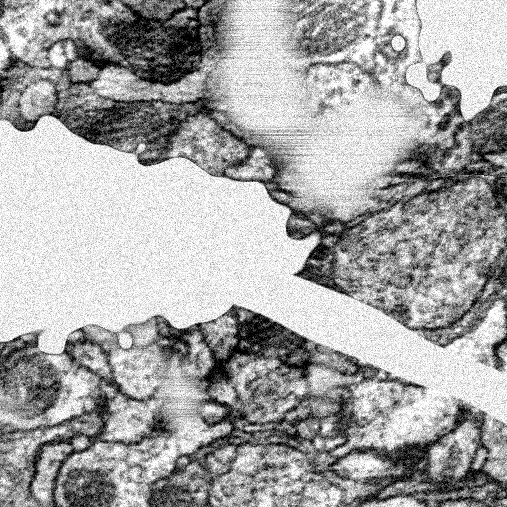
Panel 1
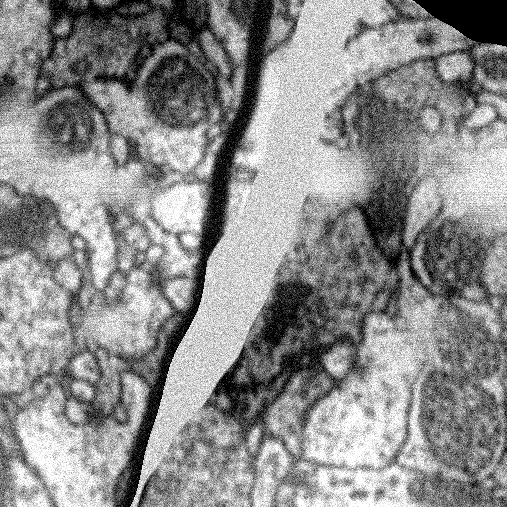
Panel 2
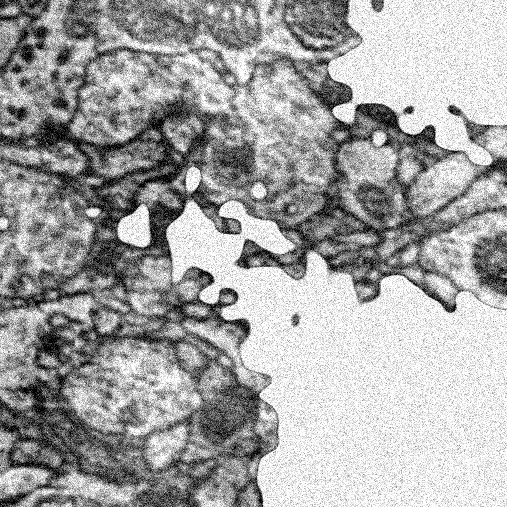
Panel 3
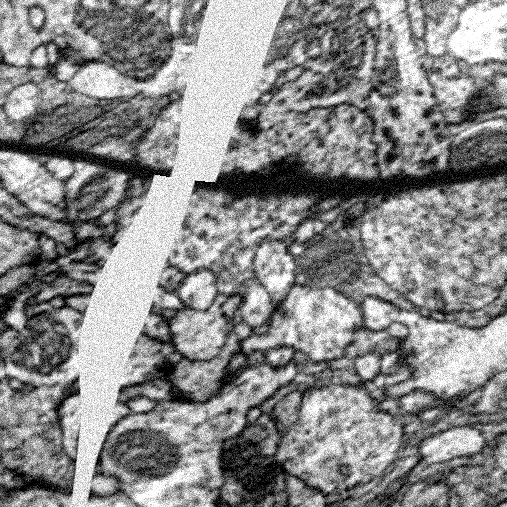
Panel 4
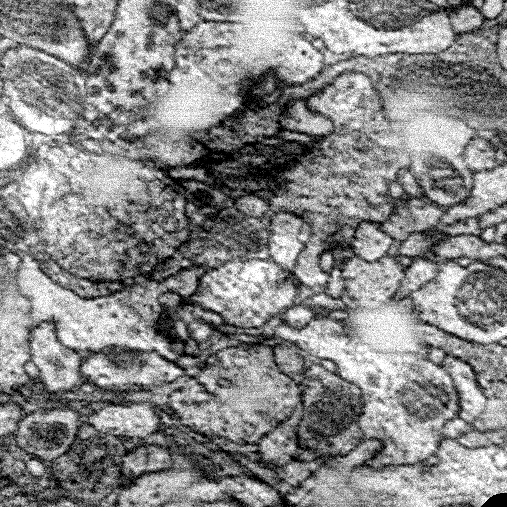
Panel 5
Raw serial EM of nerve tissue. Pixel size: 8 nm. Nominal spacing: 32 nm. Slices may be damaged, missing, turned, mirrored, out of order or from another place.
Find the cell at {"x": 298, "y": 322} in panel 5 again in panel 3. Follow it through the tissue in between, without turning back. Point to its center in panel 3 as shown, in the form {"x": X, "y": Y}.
{"x": 200, "y": 311}

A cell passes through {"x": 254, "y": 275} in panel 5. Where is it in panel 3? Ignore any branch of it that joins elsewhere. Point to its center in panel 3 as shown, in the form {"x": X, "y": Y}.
{"x": 157, "y": 285}

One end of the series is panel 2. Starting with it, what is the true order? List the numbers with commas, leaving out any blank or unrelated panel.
2, 3, 4, 1, 5

